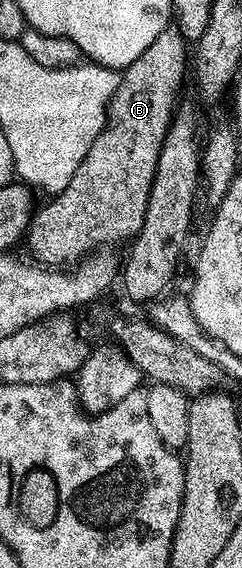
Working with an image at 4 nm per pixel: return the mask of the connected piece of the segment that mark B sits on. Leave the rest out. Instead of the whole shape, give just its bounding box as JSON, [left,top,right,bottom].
[26,25,189,269]

